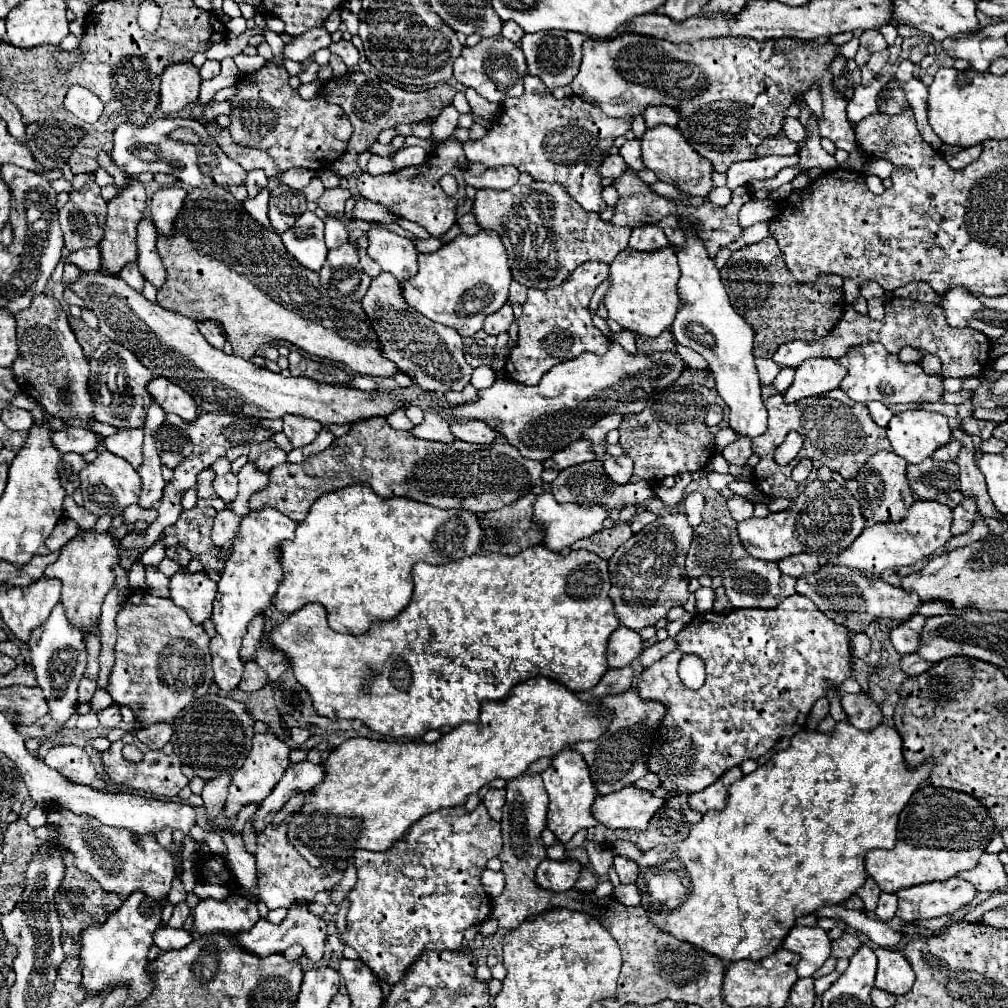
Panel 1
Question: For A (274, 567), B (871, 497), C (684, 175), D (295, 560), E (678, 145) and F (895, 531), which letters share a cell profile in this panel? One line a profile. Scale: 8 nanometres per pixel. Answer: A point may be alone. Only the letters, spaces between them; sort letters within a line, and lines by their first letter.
A
B
C E
D
F

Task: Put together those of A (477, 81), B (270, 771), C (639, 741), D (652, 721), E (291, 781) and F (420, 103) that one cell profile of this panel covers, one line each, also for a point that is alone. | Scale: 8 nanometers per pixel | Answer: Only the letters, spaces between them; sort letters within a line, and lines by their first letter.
A
B
C D
E
F

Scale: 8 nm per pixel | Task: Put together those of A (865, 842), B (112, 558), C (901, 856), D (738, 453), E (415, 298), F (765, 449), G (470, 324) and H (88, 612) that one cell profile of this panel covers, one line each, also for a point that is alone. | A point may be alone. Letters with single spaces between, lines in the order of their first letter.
A
B H
C
D
E G
F

